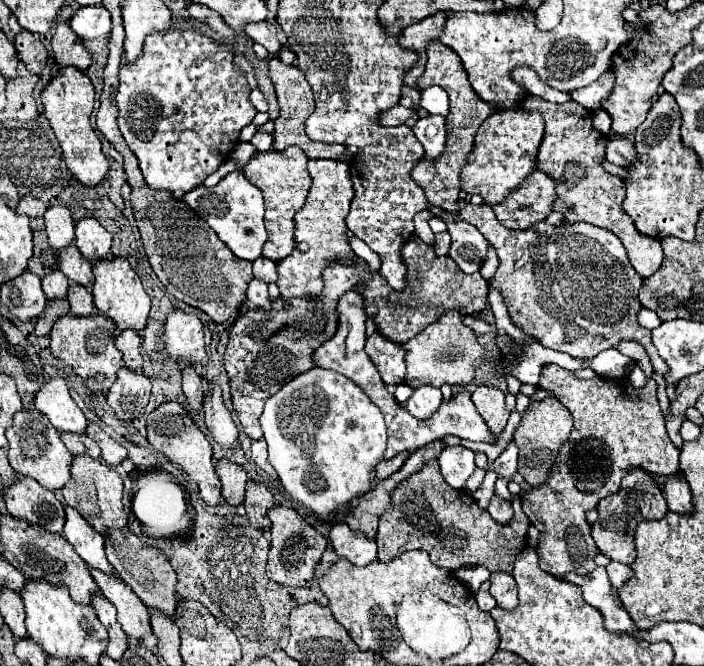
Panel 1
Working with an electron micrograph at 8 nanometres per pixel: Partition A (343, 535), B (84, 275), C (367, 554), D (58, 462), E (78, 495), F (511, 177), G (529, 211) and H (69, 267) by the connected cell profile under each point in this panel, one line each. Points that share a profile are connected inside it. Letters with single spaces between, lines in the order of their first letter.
A C
B H
D
E
F
G

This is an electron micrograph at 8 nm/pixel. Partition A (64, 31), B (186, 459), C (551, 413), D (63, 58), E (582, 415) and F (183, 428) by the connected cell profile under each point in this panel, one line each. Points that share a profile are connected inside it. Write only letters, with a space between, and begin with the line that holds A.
A D
B F
C
E

